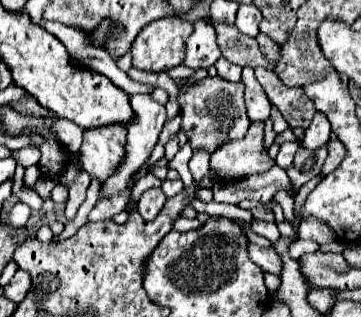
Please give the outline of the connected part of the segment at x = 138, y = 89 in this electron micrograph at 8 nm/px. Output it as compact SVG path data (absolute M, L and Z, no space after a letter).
M42 21L42 27L64 43L64 47L68 49L72 59L76 59L78 63L84 63L84 67L88 67L88 69L94 69L94 71L106 75L114 85L124 89L128 95L152 93L156 89L154 85L132 81L124 71L118 69L114 59L104 49L100 49L100 47L96 47L92 43L90 35L86 35L86 33L82 33L78 29L62 27L62 25L54 23L54 21Z

